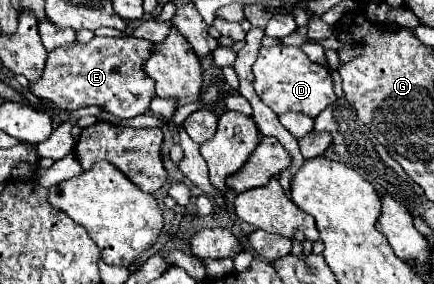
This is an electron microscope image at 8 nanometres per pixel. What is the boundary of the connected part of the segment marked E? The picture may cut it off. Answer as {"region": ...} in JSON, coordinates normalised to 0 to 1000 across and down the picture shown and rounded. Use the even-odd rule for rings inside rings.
{"region":[[[219,127],[200,155],[187,155],[187,148],[154,155],[150,169],[131,169],[131,176],[113,183],[99,275],[81,296],[67,296],[67,310],[85,345],[118,352],[127,373],[136,373],[145,387],[182,387],[196,373],[237,373],[247,394],[256,394],[270,415],[311,415],[343,387],[343,359],[357,338],[353,282],[329,246],[329,225],[348,197],[353,169],[357,169],[353,148],[316,141],[306,127],[279,127],[279,134],[224,134]]]}

